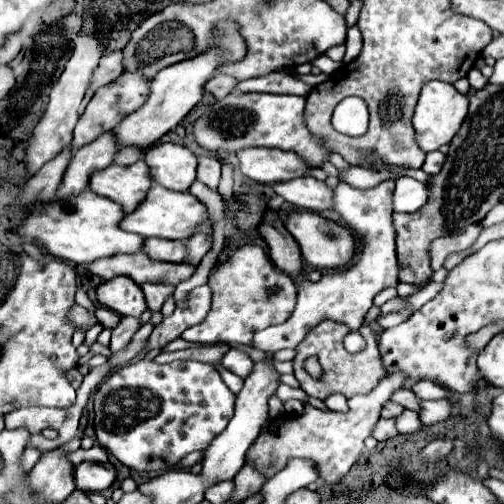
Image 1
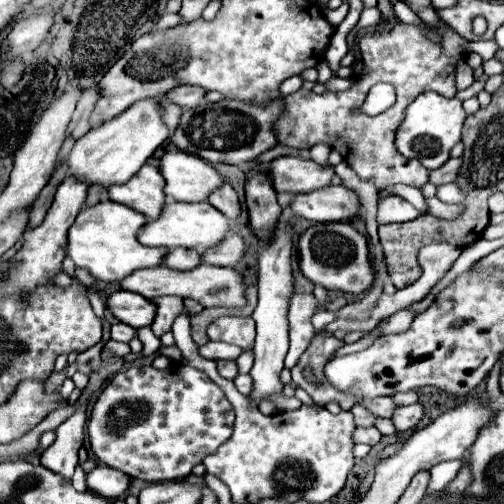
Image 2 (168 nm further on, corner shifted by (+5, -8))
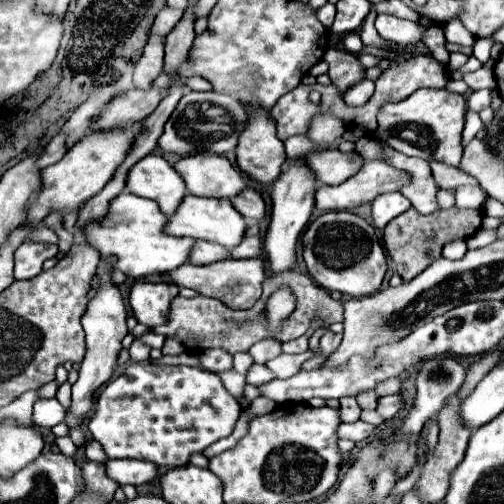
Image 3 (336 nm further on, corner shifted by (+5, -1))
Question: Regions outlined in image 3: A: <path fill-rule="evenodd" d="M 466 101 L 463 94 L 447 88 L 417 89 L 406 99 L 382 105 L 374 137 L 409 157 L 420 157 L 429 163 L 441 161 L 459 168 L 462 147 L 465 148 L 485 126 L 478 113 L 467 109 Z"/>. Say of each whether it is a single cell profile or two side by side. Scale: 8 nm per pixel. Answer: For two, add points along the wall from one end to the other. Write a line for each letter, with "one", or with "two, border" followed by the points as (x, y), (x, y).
A: two, border (467, 109), (461, 130), (460, 144), (462, 146)

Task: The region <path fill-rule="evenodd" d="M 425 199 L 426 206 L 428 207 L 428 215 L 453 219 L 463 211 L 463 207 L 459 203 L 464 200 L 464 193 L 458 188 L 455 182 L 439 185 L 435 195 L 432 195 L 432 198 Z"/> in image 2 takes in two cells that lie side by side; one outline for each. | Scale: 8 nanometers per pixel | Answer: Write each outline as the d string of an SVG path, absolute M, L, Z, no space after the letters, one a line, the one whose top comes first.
M447 183L442 184L437 187L437 191L435 193L435 196L440 200L441 202L445 202L448 204L453 203L460 203L462 200L464 200L464 193L460 188L458 188L457 184L454 183Z
M435 195L432 198L425 198L426 206L428 207L428 215L436 216L438 218L453 219L455 216L459 216L463 207L459 203L448 204L441 202Z

